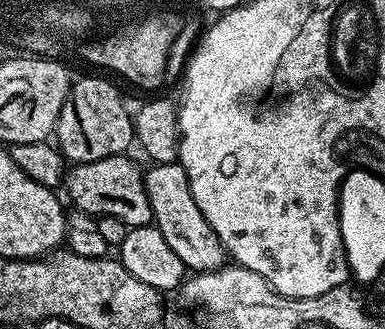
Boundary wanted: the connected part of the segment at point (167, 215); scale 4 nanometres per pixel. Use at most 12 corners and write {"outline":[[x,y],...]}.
{"outline":[[180,162],[144,172],[153,223],[193,273],[227,252]]}

